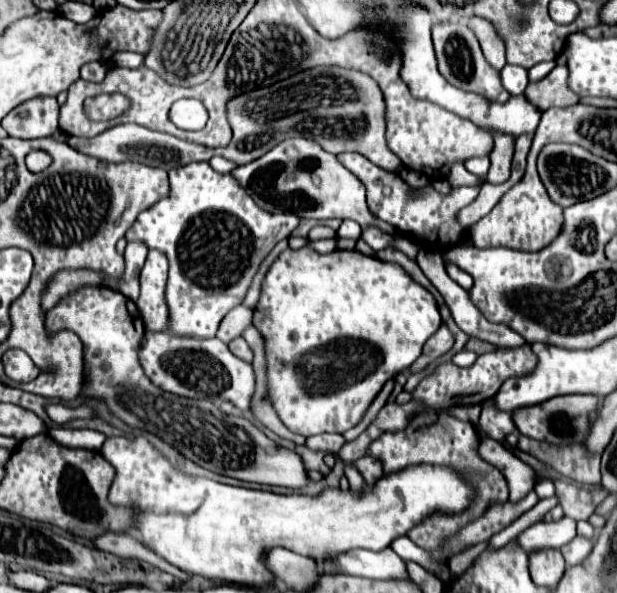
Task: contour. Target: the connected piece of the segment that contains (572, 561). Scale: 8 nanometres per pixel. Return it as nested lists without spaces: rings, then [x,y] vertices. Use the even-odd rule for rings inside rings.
[[[577,535],[573,541],[561,547],[561,555],[565,557],[565,563],[573,567],[573,565],[581,565],[589,557],[591,549],[593,549],[593,539]]]

